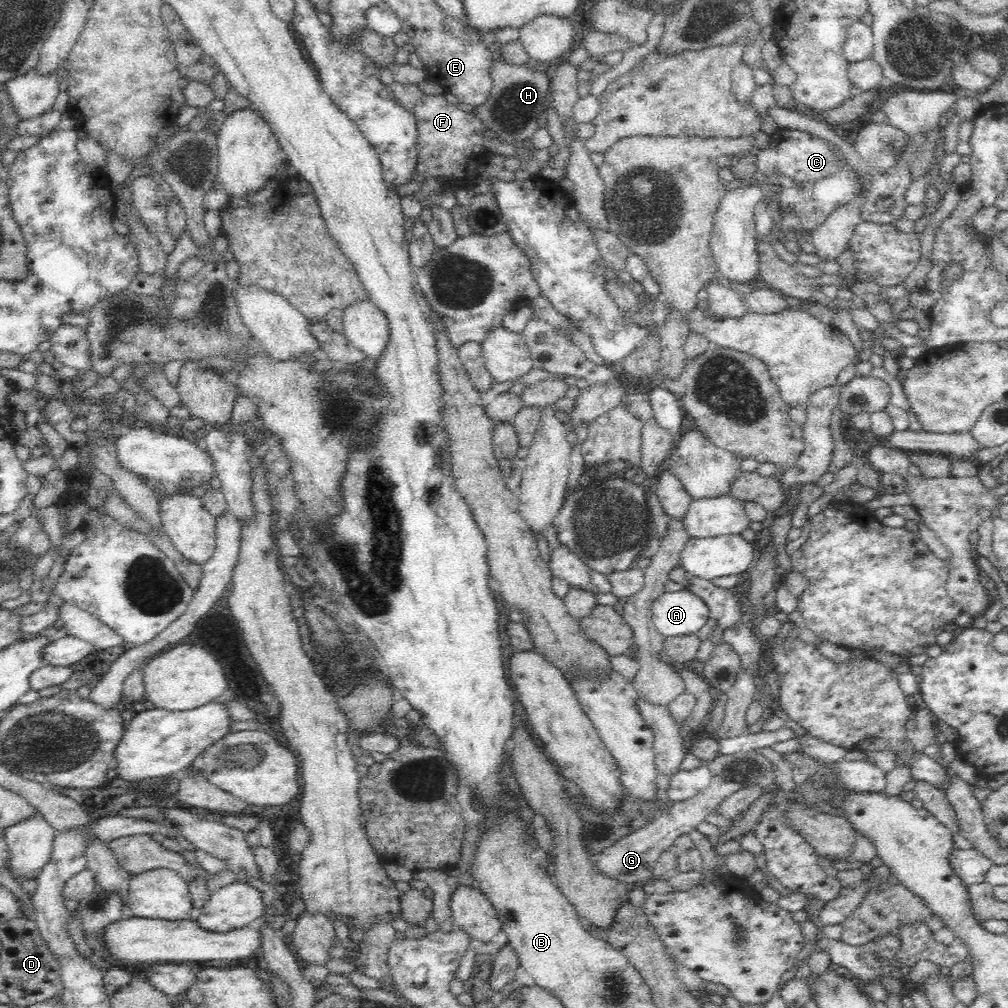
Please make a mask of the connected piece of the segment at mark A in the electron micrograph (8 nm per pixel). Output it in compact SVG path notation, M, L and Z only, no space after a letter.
M686 588L665 592L651 608L653 626L665 638L697 635L710 619L707 604Z

